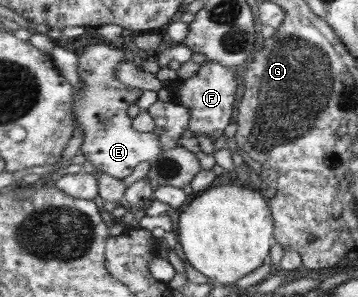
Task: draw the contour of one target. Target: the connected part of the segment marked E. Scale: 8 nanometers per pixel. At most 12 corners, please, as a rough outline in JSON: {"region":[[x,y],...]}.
{"region":[[120,43],[78,56],[72,114],[79,149],[100,171],[127,178],[160,153],[152,132],[130,127],[116,66]]}

